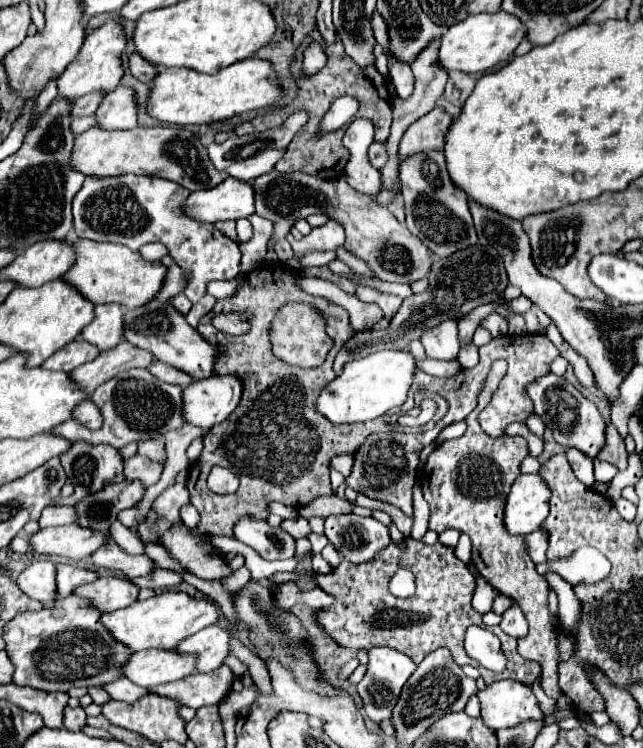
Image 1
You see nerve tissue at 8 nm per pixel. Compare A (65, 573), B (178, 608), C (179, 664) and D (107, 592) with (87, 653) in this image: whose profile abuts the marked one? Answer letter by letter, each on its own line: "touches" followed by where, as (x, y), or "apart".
A: touches (63, 597)
B: touches (111, 635)
C: touches (120, 664)
D: touches (88, 602)

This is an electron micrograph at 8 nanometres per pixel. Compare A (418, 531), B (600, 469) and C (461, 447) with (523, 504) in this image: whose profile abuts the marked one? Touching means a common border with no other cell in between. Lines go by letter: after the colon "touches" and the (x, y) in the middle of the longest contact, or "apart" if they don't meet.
A: apart
B: apart
C: touches (503, 512)

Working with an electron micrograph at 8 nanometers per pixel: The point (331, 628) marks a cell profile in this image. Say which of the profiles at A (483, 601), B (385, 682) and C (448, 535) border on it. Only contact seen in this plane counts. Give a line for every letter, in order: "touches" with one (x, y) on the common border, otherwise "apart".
A: touches (471, 600)
B: touches (397, 651)
C: touches (446, 545)

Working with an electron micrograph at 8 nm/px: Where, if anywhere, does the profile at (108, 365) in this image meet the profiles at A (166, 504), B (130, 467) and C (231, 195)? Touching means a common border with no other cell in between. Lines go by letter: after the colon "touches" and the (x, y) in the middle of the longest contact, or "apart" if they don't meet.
A: apart
B: apart
C: apart

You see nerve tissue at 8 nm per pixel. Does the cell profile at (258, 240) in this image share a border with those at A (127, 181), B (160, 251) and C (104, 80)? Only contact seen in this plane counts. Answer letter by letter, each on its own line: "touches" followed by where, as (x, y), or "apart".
A: touches (240, 257)
B: apart
C: apart

